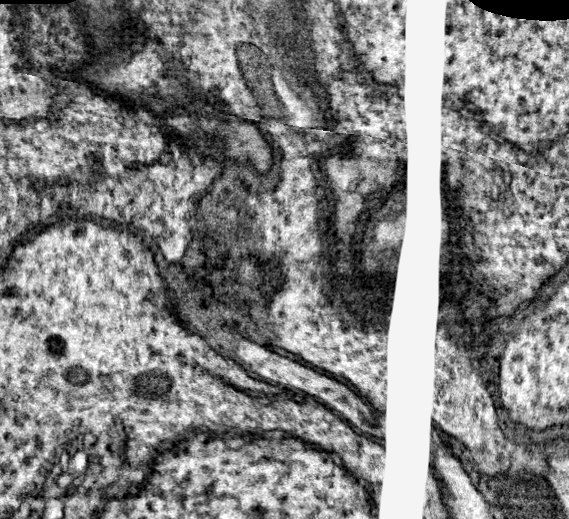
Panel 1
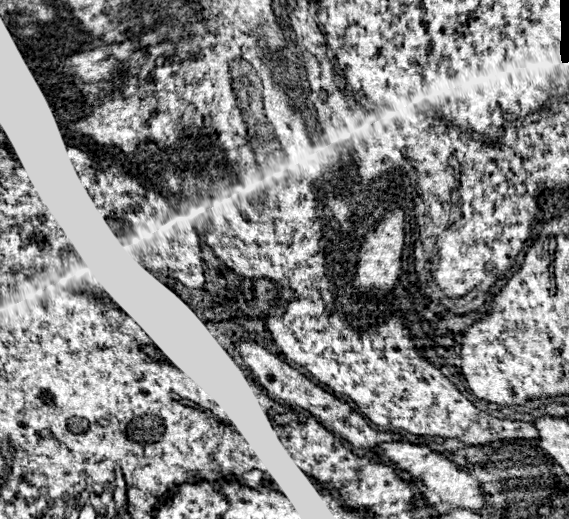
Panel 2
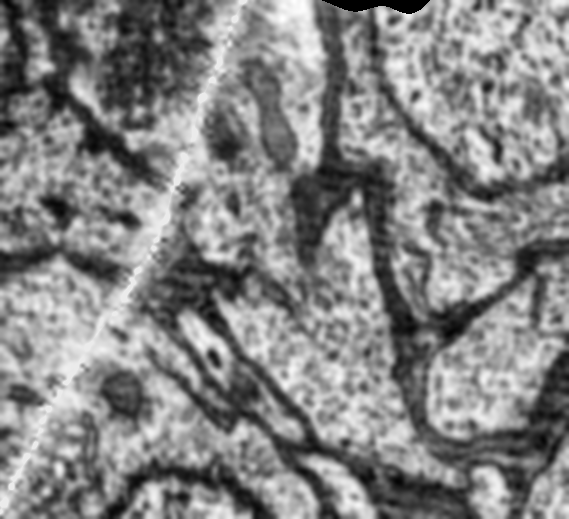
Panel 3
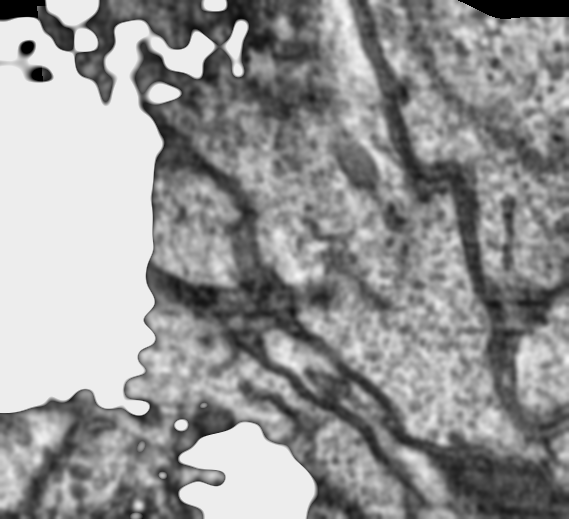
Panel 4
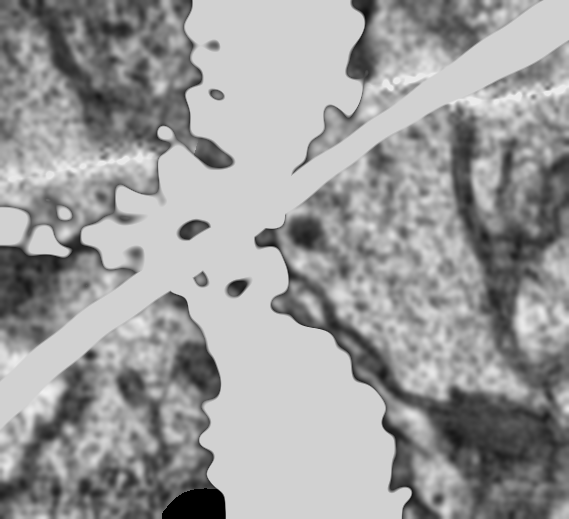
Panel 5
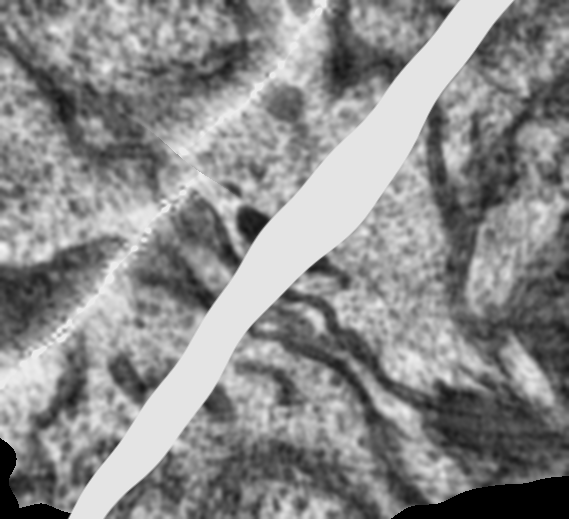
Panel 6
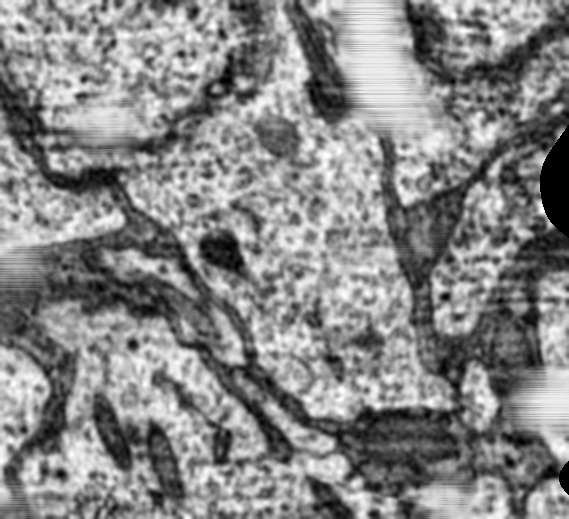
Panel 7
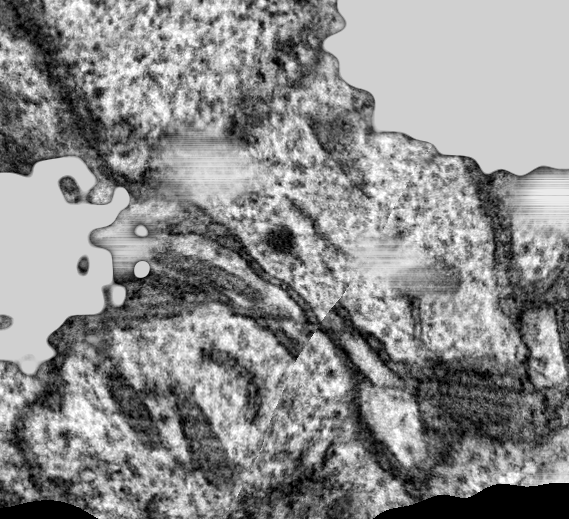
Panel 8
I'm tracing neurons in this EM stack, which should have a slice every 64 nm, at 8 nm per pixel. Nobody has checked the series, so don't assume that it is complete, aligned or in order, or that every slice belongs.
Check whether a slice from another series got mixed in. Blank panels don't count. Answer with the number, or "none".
none

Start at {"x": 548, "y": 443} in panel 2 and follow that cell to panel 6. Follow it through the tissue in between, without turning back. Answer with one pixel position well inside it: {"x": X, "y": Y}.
{"x": 529, "y": 384}

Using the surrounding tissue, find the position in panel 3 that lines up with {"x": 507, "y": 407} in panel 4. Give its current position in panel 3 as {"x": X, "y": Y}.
{"x": 419, "y": 421}

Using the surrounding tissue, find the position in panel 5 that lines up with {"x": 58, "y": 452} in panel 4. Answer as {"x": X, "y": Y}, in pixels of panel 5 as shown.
{"x": 48, "y": 420}

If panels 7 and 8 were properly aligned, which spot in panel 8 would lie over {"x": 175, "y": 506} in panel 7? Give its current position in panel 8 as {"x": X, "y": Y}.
{"x": 210, "y": 476}

